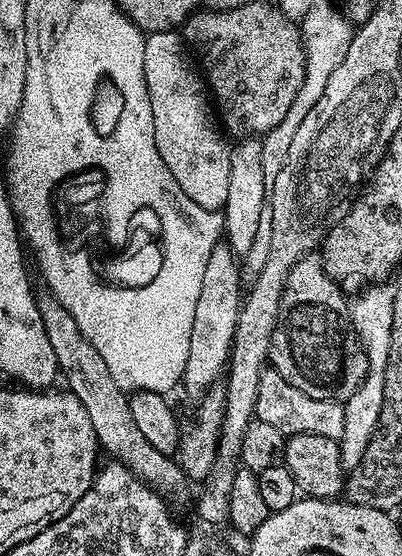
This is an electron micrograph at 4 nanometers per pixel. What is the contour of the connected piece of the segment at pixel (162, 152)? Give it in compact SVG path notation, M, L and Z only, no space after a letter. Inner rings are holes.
M160 30L158 34L149 34L146 37L143 48L143 76L147 80L147 92L151 100L155 148L159 156L163 156L163 164L167 164L167 172L175 176L175 184L179 184L179 188L183 188L183 192L191 196L195 204L199 204L199 208L221 210L227 200L227 180L231 176L231 146L230 143L225 143L226 135L215 117L211 95L202 71L195 65L180 33Z

